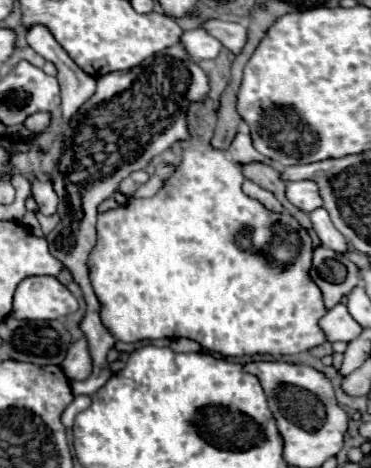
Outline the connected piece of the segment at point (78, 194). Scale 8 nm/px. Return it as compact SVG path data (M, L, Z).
M173 45L161 51L161 55L151 55L149 59L145 59L141 65L127 69L127 71L113 71L107 73L103 77L97 79L97 91L95 95L71 117L69 125L63 131L63 145L61 145L61 153L57 159L57 165L53 169L53 187L55 193L59 195L59 217L63 227L61 229L53 229L51 233L47 233L47 243L49 243L49 251L51 255L55 255L73 275L73 281L81 287L85 303L87 303L87 311L83 321L79 323L87 345L89 345L89 353L93 359L93 370L91 375L84 381L73 381L71 388L74 395L93 395L95 391L99 391L103 387L103 383L107 383L107 379L113 375L107 363L107 351L113 347L115 339L113 335L101 325L99 319L99 301L91 289L89 283L89 273L87 273L87 255L91 251L91 247L95 245L95 221L97 221L97 205L101 201L105 201L107 197L113 197L113 193L117 191L119 183L133 171L137 169L145 169L147 163L167 151L175 141L183 141L189 139L189 131L187 131L187 121L185 121L185 111L189 107L191 101L199 101L207 95L209 91L209 81L207 75L189 59L189 55L183 51L181 45Z

